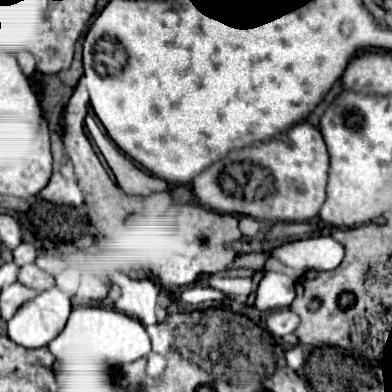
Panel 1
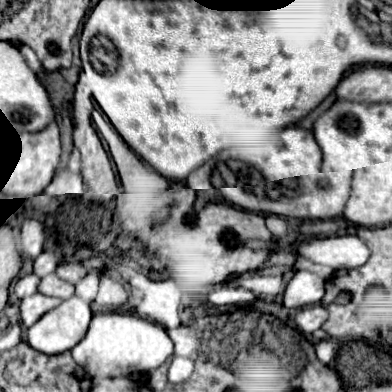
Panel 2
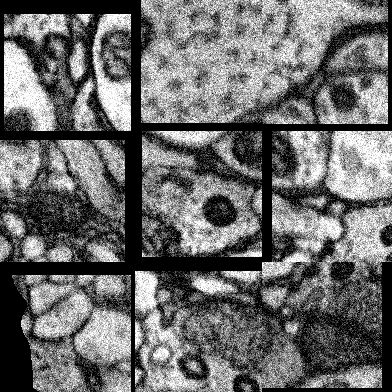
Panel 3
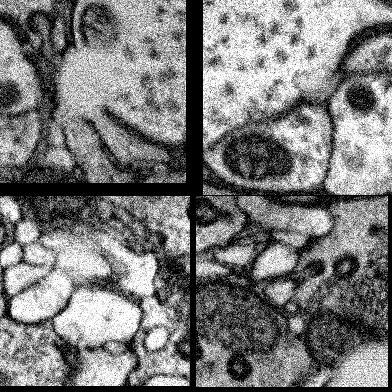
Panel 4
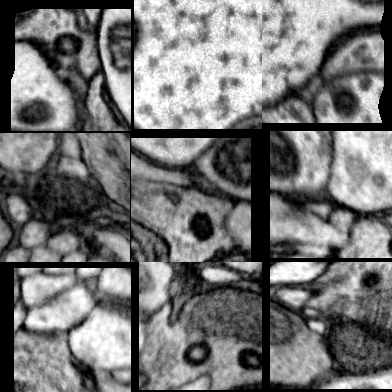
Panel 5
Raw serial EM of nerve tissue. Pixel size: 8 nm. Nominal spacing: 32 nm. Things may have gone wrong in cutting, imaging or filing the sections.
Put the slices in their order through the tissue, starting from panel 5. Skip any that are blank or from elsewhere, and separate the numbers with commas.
5, 3, 4, 2, 1

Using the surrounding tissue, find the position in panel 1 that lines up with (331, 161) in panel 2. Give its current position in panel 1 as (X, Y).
(337, 163)

